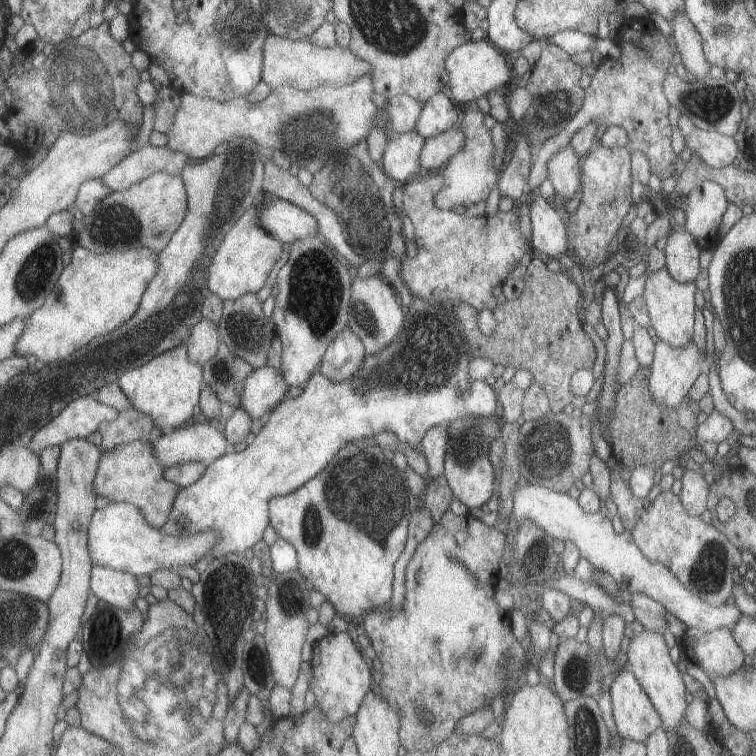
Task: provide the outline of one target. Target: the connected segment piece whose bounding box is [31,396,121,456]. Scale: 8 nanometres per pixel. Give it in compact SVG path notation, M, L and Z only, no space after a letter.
M97 396L77 398L49 426L35 434L31 450L41 456L51 446L63 446L75 438L87 440L93 432L101 432L103 422L113 422L119 418L119 414L119 410L103 404Z

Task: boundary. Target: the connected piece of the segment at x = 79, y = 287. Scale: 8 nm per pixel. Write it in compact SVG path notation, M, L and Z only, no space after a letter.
M83 246L73 248L73 262L65 268L59 286L55 286L47 304L31 316L25 334L17 342L19 356L35 356L47 364L67 362L71 354L83 350L97 336L115 332L127 324L151 286L151 280L159 274L159 254L149 248L99 254Z

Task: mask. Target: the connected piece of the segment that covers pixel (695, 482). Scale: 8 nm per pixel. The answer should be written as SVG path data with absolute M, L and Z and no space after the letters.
M685 470L681 478L681 506L689 516L701 516L707 510L707 498L709 498L709 486L705 482L705 476L693 470Z

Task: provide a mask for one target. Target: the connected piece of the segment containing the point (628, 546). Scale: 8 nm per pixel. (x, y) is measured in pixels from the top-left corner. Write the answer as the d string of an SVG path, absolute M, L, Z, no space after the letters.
M533 484L517 486L513 490L513 516L519 526L523 520L531 520L535 526L539 526L539 530L547 532L553 540L571 542L579 550L581 558L585 558L595 570L603 570L603 572L611 574L611 578L617 582L621 592L629 592L629 594L639 592L639 594L653 598L655 602L663 604L665 610L671 616L675 616L681 624L685 624L687 628L699 628L701 632L713 632L717 628L733 630L735 622L741 616L741 612L737 610L735 604L711 606L711 604L703 602L699 596L693 596L671 574L671 570L667 570L667 566L663 566L659 562L651 562L649 558L645 558L639 552L639 548L633 542L631 532L621 532L621 534L613 532L611 514L605 514L603 510L589 514L589 512L581 510L575 494L561 494L561 492L553 492L545 486L533 486Z

